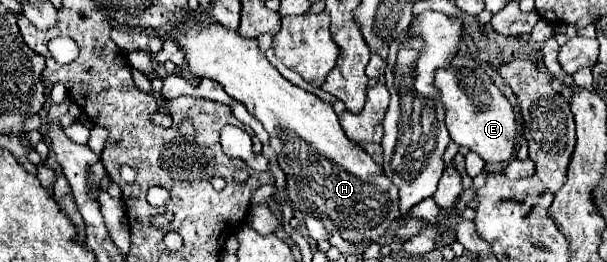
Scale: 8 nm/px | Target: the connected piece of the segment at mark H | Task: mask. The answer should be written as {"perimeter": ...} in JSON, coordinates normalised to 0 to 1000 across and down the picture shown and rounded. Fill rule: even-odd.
{"perimeter":[[[308,80],[298,111],[298,134],[288,156],[305,210],[311,271],[321,294],[338,294],[364,317],[377,370],[397,385],[410,416],[410,431],[433,469],[437,500],[446,523],[443,553],[456,584],[456,622],[473,676],[473,752],[493,805],[516,813],[535,859],[539,882],[552,866],[562,889],[562,905],[578,927],[621,920],[628,905],[628,836],[641,836],[641,821],[647,813],[647,790],[657,760],[656,721],[631,660],[608,668],[608,645],[624,645],[624,630],[618,630],[618,615],[588,546],[575,538],[542,393],[532,393],[519,363],[496,347],[489,324],[479,324],[437,225],[423,149],[404,149],[390,118],[374,111],[357,80]]]}

